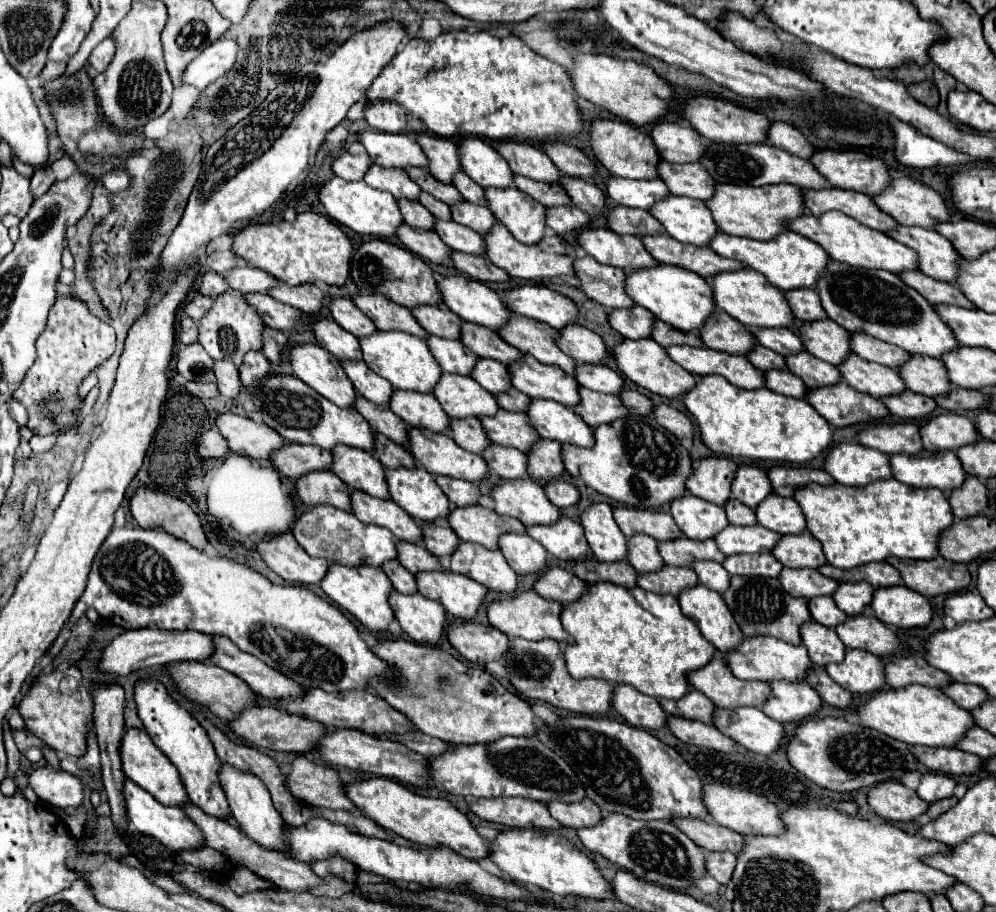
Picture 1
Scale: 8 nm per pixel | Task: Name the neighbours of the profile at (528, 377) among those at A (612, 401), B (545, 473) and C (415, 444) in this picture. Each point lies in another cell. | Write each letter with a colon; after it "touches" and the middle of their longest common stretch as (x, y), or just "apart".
A: touches (577, 396)
B: apart
C: apart

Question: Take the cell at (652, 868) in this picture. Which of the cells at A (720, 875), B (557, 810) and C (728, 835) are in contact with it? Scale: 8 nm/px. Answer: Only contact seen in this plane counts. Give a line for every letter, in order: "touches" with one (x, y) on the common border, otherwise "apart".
A: touches (704, 863)
B: touches (590, 825)
C: touches (688, 836)

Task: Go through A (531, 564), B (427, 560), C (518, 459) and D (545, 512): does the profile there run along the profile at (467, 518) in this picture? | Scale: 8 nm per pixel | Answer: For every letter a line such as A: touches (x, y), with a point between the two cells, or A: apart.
A: touches (506, 532)
B: apart
C: apart
D: touches (511, 516)

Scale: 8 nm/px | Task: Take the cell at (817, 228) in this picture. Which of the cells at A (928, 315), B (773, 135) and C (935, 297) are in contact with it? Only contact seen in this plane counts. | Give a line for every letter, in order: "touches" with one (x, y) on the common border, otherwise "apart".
A: touches (863, 267)
B: apart
C: touches (906, 270)

